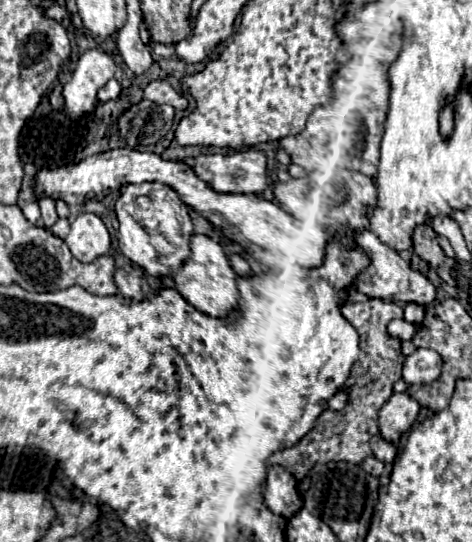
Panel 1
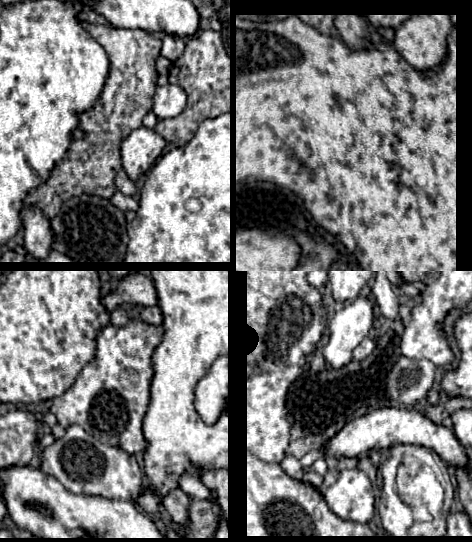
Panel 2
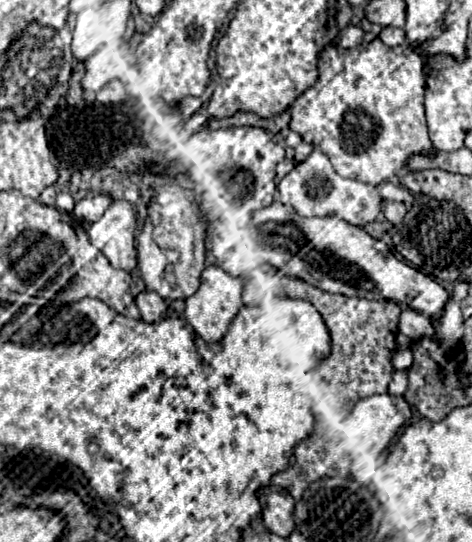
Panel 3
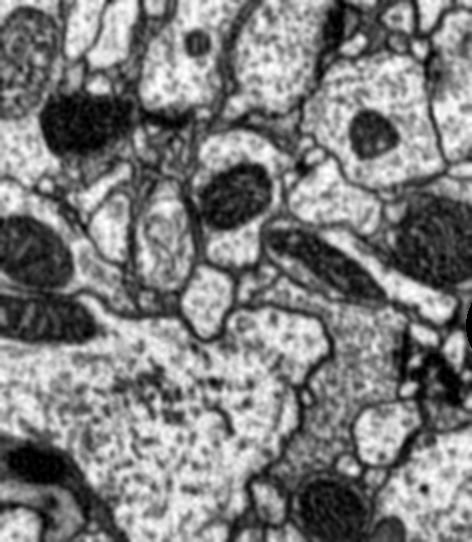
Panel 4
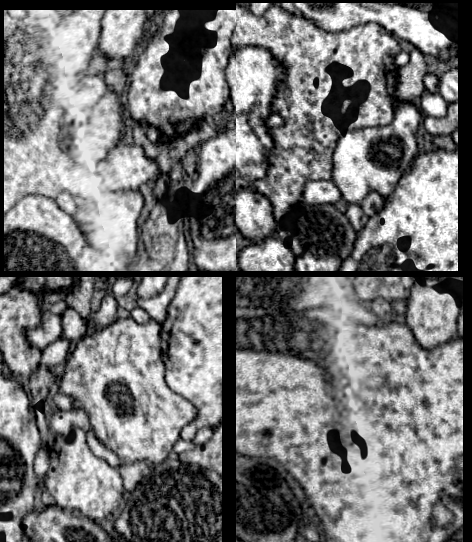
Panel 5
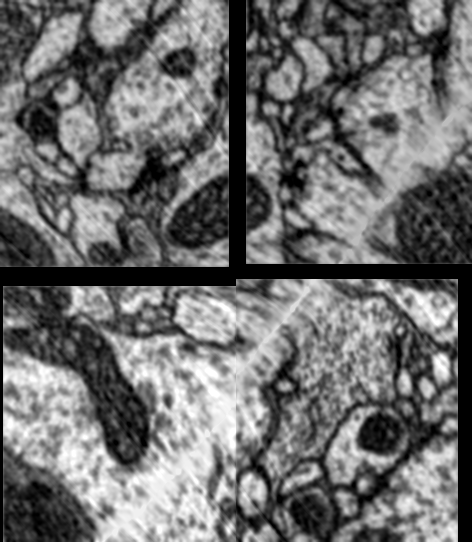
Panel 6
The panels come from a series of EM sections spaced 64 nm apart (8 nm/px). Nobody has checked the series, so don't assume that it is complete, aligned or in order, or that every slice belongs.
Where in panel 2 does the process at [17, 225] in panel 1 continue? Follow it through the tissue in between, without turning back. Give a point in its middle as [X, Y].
[264, 508]

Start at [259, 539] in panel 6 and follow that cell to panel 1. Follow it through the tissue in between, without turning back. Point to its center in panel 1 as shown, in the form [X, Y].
[305, 533]

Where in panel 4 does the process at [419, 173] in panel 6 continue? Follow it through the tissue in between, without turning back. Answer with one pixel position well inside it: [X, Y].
[396, 214]

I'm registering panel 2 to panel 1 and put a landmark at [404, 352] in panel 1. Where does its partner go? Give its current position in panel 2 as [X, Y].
[154, 89]

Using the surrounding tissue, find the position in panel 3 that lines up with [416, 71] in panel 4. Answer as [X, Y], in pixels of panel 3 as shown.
[411, 63]

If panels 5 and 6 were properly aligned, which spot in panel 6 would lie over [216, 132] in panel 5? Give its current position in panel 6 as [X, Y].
[194, 151]

